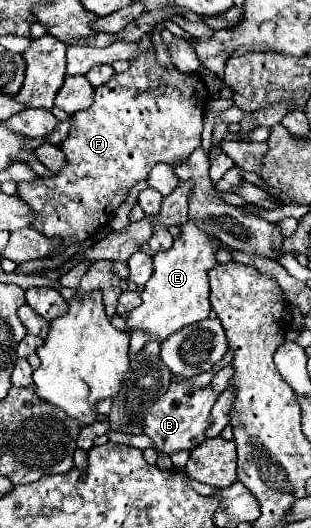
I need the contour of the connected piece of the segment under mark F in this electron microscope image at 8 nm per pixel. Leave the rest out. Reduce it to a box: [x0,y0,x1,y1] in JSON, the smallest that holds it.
[18,33,210,255]

